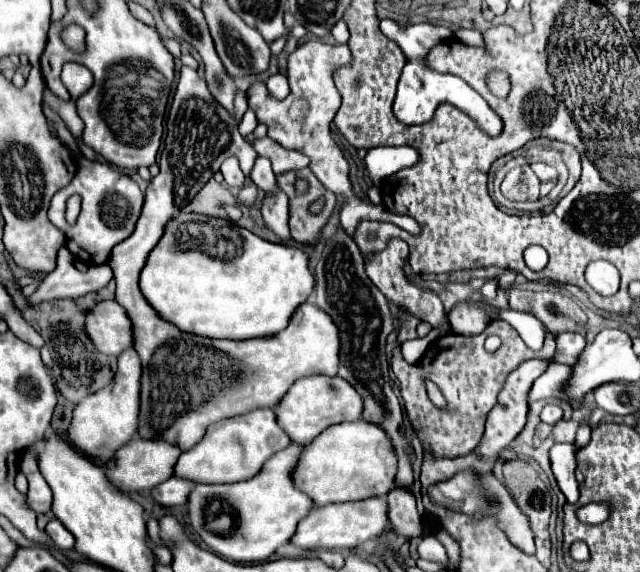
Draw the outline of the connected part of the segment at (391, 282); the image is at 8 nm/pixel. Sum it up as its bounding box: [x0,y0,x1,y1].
[366,239,450,335]

